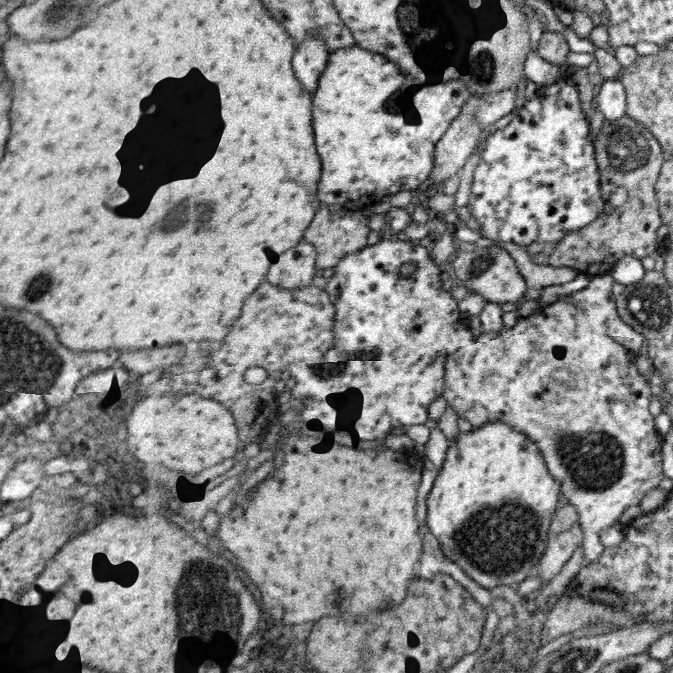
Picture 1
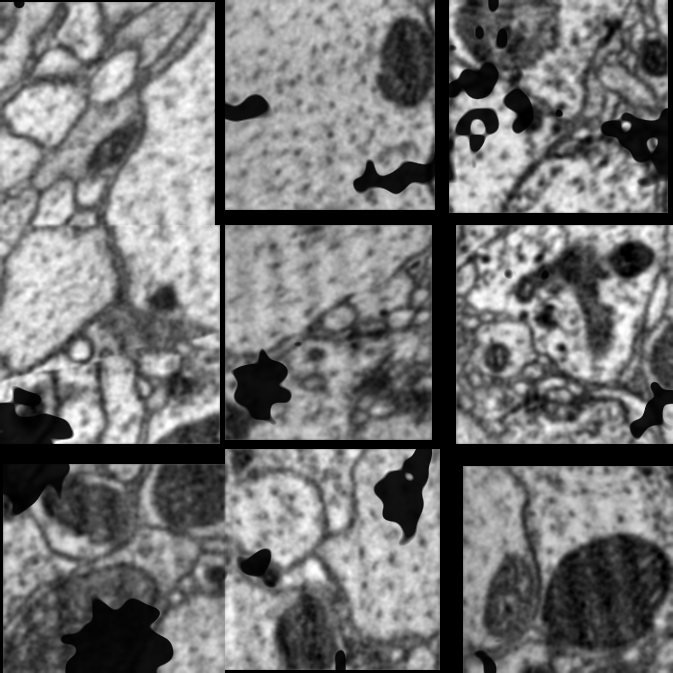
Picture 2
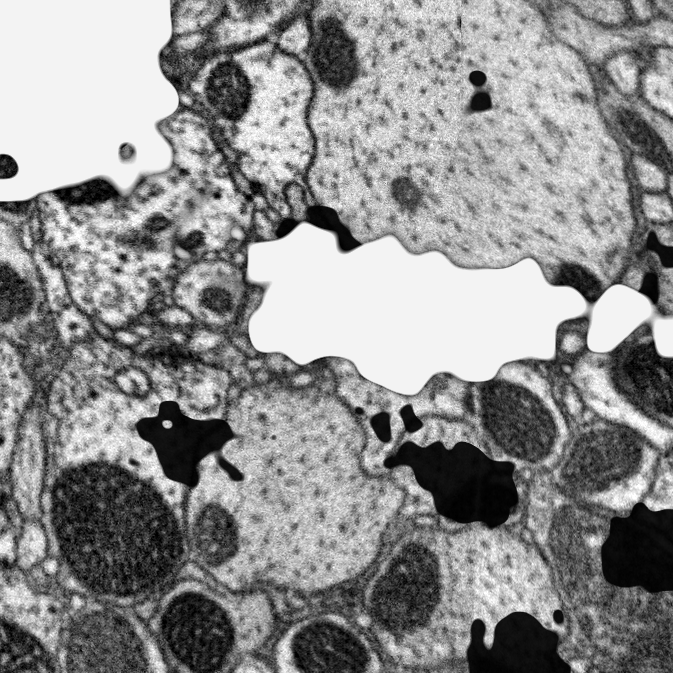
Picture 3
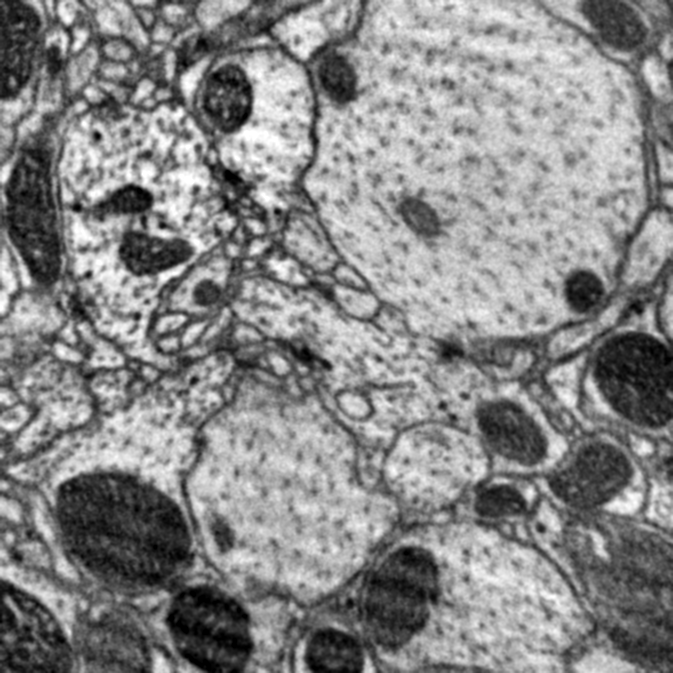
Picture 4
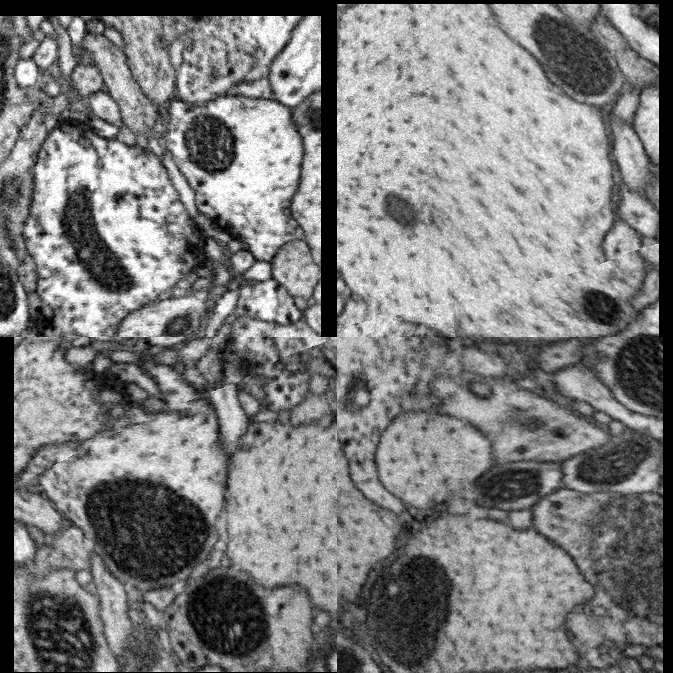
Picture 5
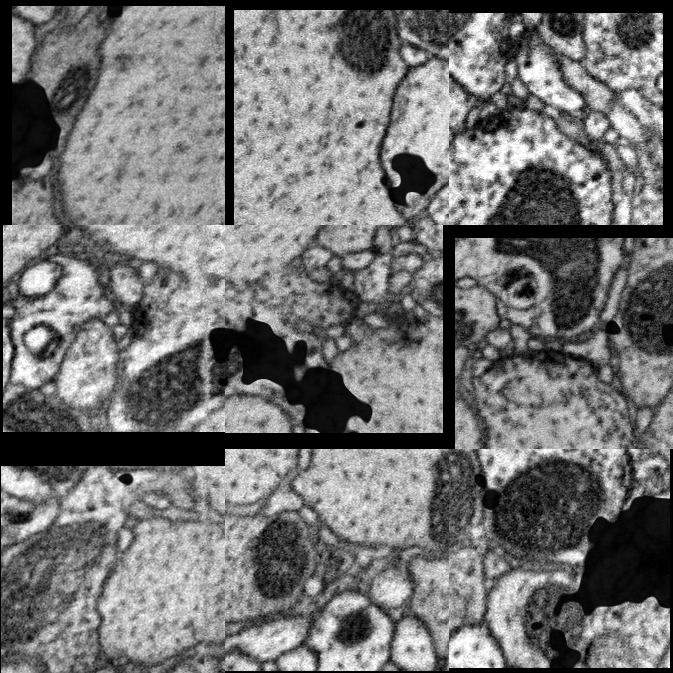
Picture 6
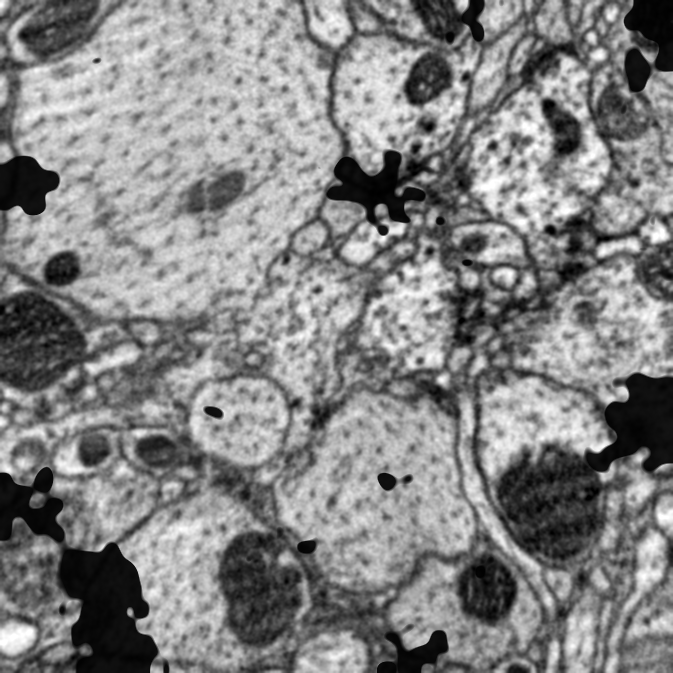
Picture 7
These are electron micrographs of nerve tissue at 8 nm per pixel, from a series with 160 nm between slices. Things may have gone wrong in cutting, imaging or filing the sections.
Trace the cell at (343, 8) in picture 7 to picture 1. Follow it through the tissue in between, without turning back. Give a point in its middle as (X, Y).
(312, 55)

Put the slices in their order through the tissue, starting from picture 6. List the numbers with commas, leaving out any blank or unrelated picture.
6, 2, 3, 4, 5, 7, 1

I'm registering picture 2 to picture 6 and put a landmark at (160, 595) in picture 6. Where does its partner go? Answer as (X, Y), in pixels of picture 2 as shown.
(201, 655)

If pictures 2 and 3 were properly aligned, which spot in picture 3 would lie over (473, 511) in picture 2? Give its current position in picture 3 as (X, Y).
(256, 446)

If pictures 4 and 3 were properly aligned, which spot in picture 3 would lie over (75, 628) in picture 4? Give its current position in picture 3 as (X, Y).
(67, 649)

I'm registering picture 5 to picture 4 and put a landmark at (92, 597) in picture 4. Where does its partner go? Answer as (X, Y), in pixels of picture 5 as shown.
(122, 589)

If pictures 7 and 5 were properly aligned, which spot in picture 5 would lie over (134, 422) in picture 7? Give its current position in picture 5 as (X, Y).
(559, 454)

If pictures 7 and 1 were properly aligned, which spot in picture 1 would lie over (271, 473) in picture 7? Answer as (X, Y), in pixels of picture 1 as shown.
(218, 490)

